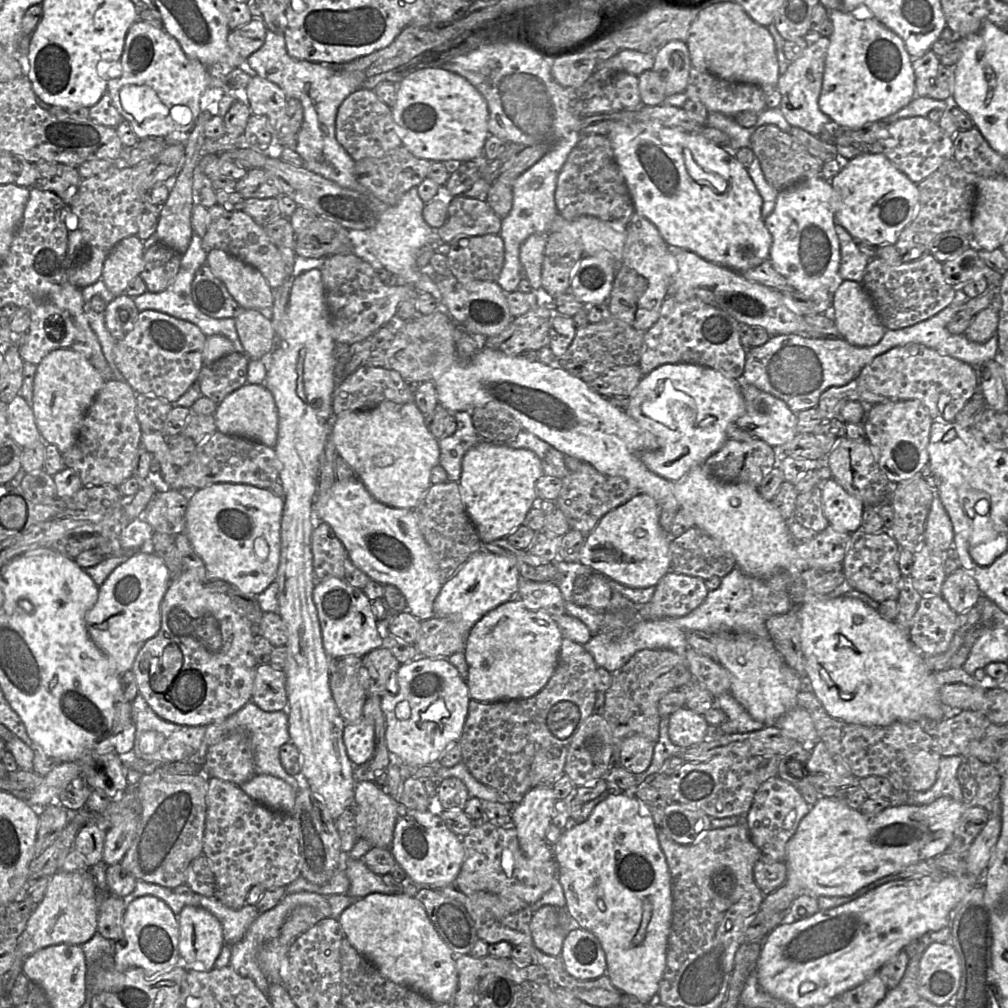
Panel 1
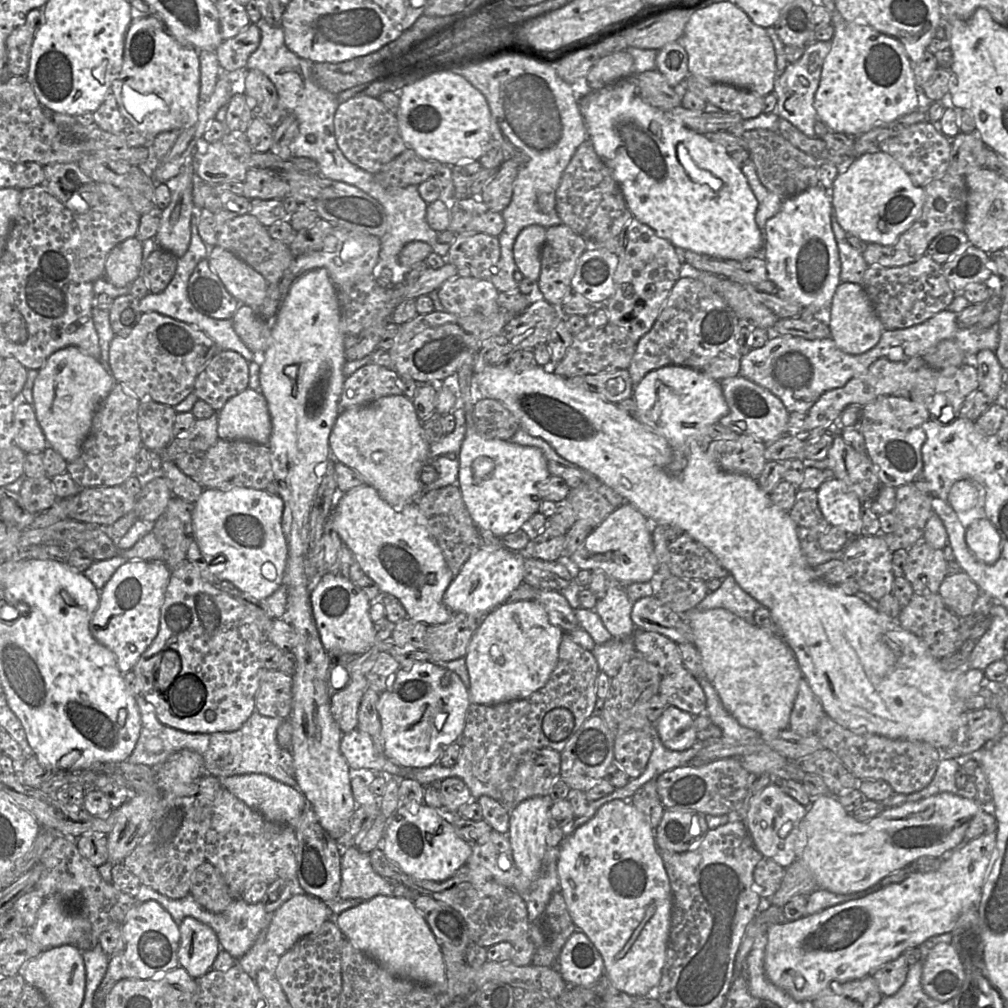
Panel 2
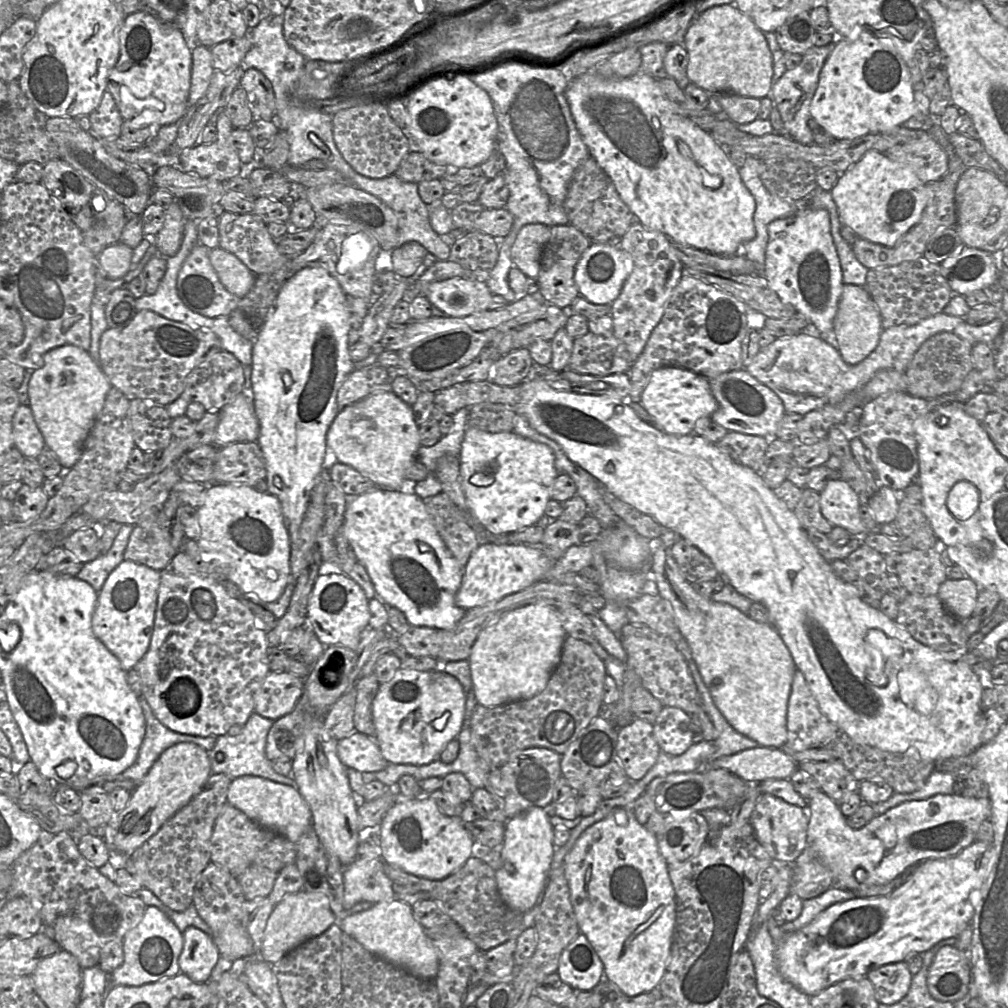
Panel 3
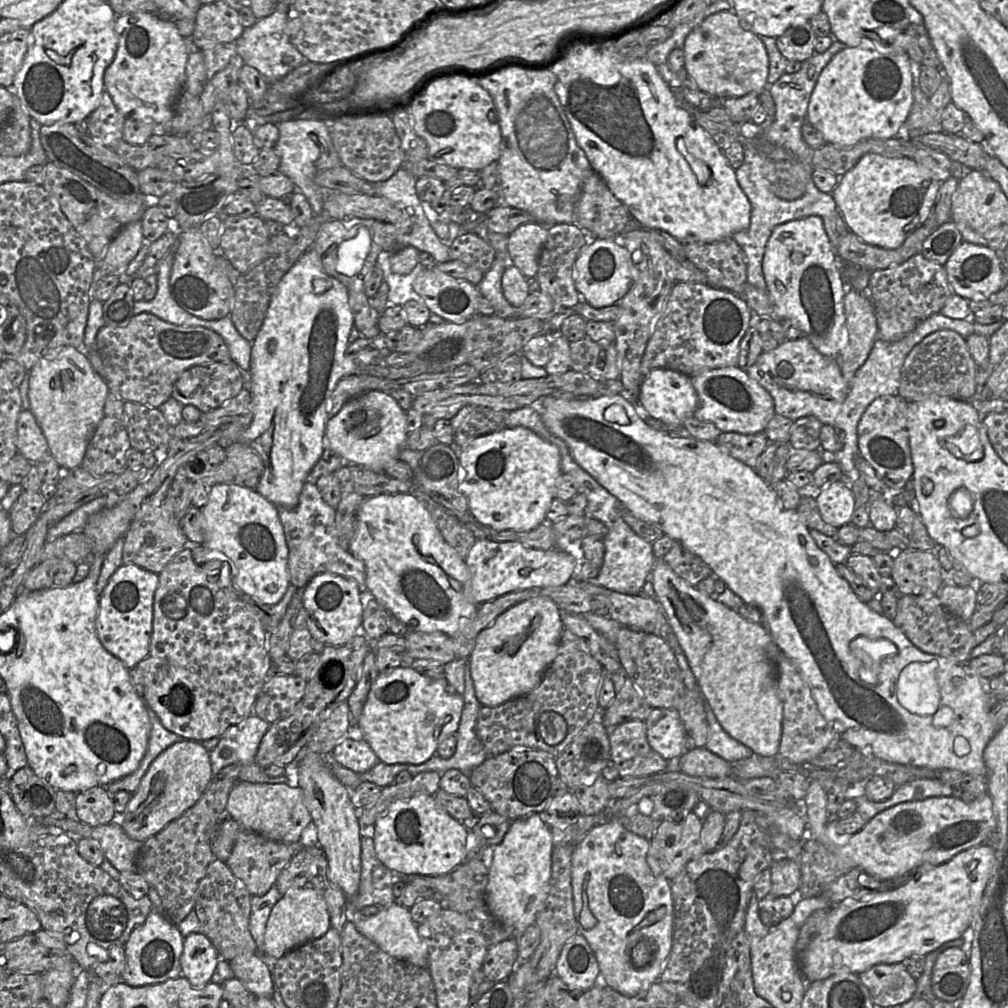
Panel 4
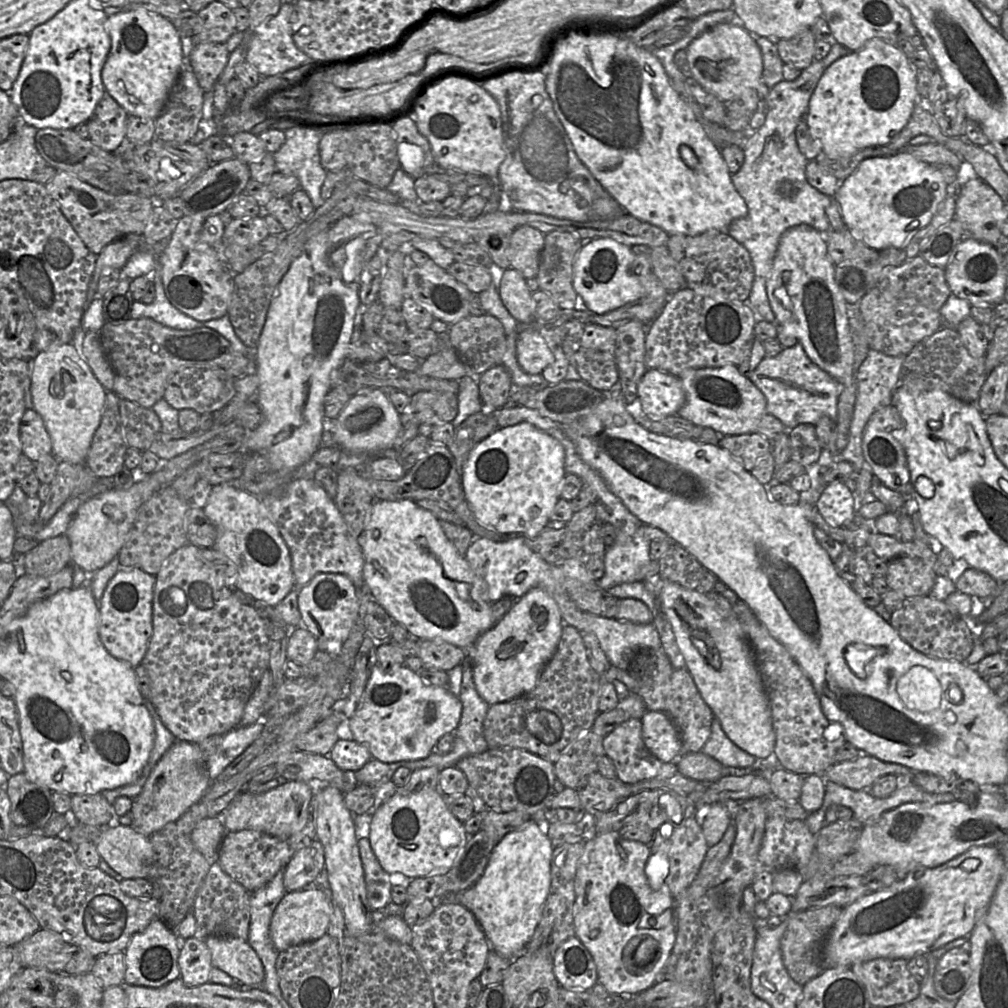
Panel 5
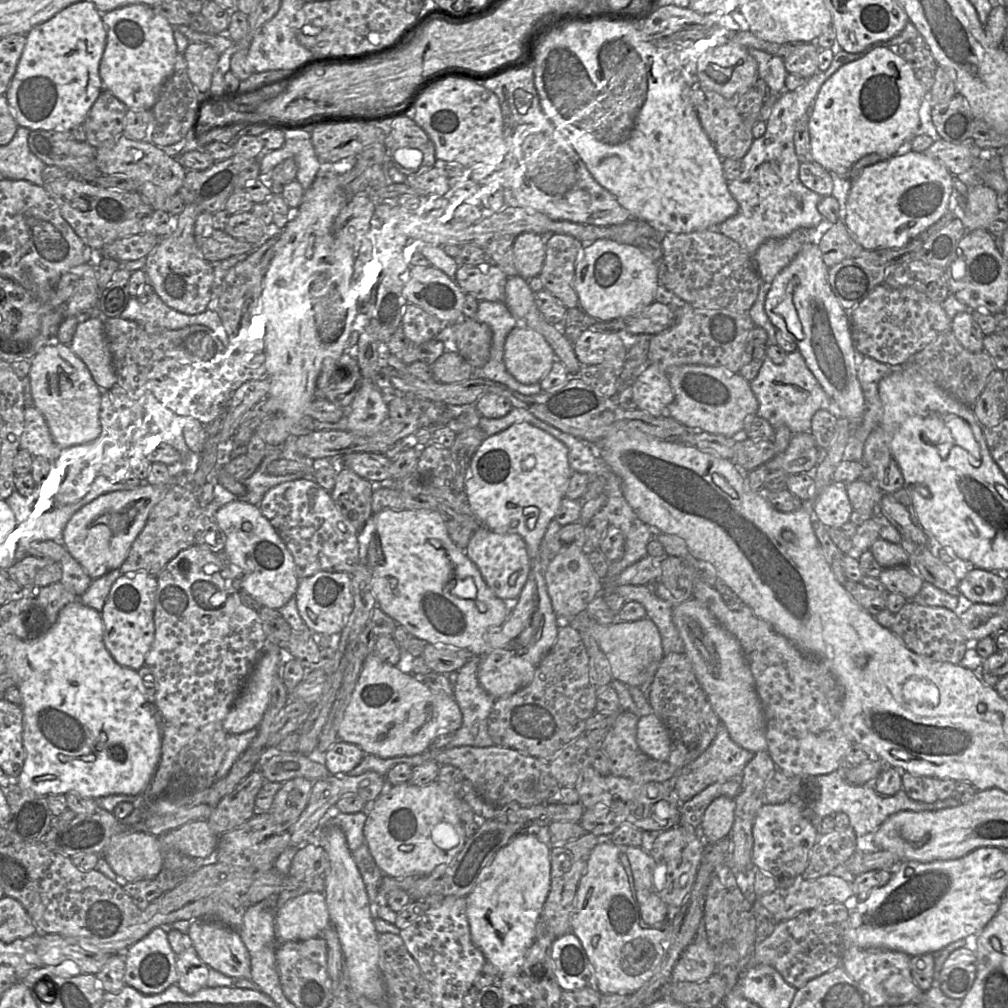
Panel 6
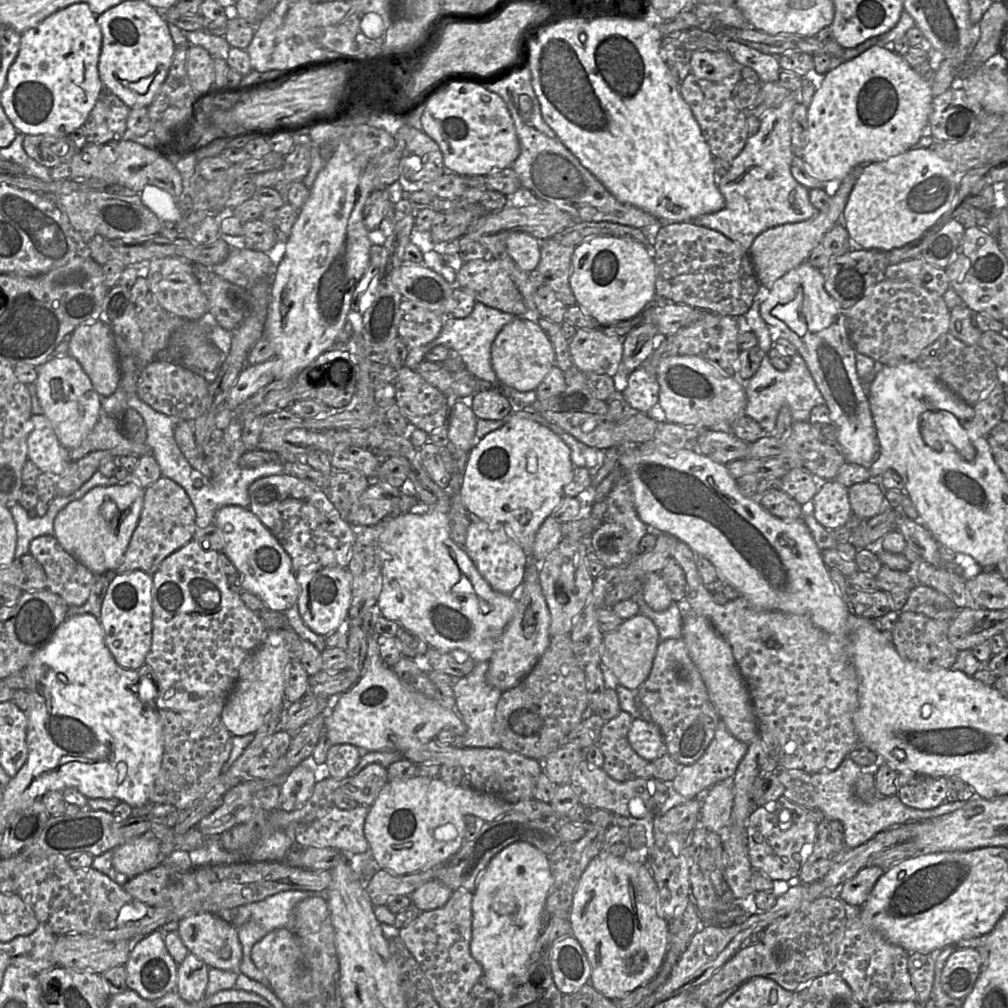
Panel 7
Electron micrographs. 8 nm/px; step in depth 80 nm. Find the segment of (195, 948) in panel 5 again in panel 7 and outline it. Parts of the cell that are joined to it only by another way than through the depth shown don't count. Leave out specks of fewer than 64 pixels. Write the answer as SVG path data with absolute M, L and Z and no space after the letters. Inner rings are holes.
M190 952L178 965L176 992L184 1001L196 1003L205 996L209 968L206 963Z

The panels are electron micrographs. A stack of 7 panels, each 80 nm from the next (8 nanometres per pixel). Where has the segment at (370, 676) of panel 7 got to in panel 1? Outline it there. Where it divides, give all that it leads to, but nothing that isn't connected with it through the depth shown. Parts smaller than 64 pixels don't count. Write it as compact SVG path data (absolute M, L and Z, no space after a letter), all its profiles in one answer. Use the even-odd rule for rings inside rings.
M418 657L400 664L397 671L397 693L381 698L381 708L386 721L386 744L389 753L397 756L403 764L422 766L440 762L446 750L459 741L468 716L469 688L458 670L448 658Z

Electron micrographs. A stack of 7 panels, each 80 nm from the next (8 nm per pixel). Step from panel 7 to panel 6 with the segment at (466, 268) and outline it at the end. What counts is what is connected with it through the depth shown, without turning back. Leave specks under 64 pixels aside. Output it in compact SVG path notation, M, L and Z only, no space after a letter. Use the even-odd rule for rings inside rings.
M495 263L458 266L455 281L467 294L478 301L505 303L505 287L508 276Z

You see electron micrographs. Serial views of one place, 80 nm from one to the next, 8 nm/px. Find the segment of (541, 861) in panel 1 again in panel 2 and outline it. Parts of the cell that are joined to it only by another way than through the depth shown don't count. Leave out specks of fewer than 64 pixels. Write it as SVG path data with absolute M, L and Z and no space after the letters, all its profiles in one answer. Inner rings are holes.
M492 830L485 843L472 846L472 854L466 864L482 866L496 881L511 889L520 875L508 835L495 830Z

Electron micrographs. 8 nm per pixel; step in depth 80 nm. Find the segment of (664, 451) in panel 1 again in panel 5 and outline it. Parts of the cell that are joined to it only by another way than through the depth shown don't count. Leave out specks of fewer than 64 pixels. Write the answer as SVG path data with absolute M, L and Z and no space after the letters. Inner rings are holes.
M655 368L647 369L638 384L642 412L653 420L677 415L686 396L680 377Z

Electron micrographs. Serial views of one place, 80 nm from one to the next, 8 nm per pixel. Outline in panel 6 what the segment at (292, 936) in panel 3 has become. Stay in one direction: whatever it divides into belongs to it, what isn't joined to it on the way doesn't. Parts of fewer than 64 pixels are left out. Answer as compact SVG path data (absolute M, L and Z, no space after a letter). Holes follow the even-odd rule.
M306 892L288 900L275 916L275 932L280 943L321 936L330 924L325 896L317 892Z

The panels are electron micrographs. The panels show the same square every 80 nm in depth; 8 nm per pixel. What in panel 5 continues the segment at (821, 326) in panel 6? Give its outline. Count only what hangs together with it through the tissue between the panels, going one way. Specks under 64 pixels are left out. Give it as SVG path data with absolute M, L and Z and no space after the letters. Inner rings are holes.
M806 224L789 228L780 237L766 290L775 317L785 335L795 336L810 360L841 384L848 384L854 364L854 345L850 333L847 302L835 282L835 264L827 252L825 235Z

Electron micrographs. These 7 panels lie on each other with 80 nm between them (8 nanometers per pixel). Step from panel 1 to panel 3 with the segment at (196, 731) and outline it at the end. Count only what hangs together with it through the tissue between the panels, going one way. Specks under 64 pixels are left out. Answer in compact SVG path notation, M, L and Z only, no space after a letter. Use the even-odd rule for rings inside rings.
M138 696L138 701L144 714L146 731L137 759L133 765L121 773L123 778L139 784L159 756L167 748L177 743L191 742L199 745L206 751L213 749L217 736L200 737L174 732L156 718L144 696Z

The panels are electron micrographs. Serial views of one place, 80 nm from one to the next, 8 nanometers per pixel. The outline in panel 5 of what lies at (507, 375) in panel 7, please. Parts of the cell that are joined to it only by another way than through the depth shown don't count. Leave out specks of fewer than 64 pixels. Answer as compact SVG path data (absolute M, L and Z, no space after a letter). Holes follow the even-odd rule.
M526 327L518 333L516 356L519 366L528 374L542 374L543 370L554 361L554 354L549 344L533 327Z

